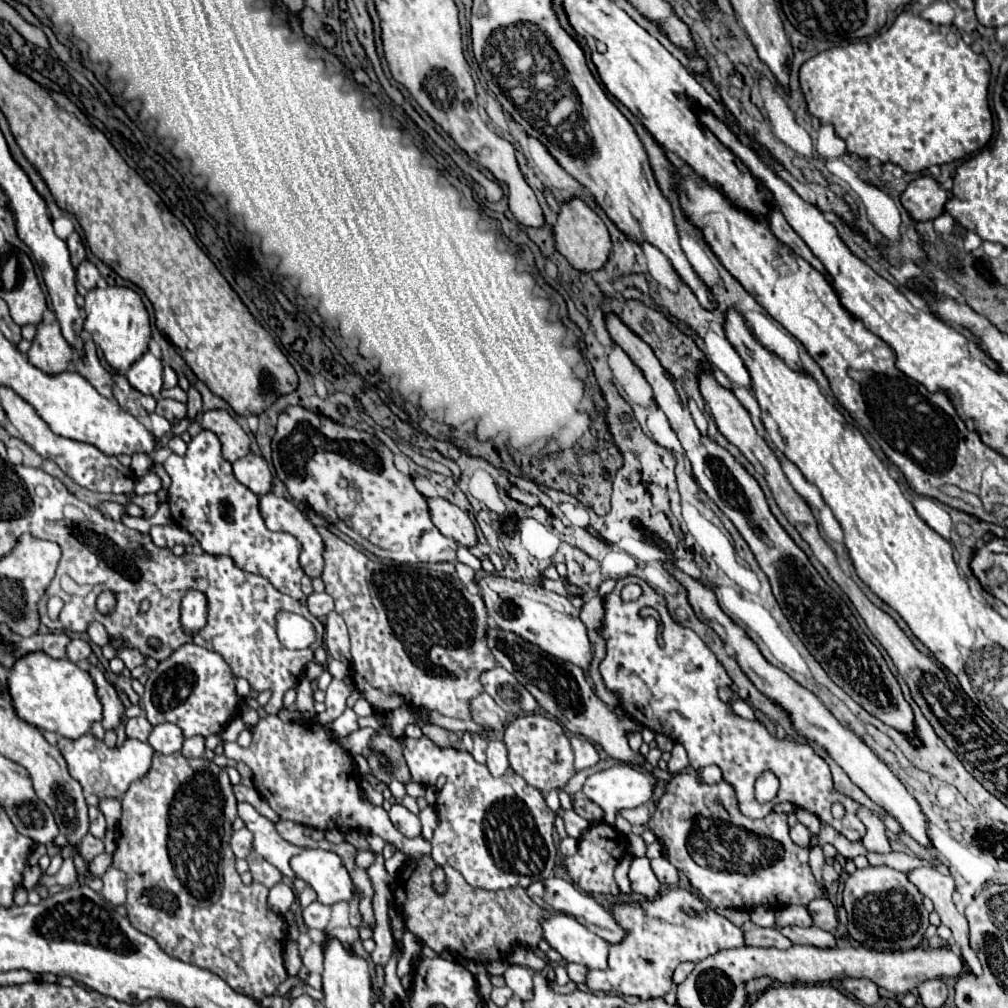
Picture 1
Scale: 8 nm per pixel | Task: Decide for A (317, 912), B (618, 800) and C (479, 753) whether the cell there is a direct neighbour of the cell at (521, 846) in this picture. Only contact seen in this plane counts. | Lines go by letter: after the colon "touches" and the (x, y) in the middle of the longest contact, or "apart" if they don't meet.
A: apart
B: apart
C: touches (476, 760)

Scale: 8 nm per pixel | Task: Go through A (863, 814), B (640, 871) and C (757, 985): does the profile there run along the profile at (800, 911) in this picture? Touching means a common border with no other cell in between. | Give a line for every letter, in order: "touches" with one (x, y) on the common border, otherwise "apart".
A: apart
B: apart
C: apart

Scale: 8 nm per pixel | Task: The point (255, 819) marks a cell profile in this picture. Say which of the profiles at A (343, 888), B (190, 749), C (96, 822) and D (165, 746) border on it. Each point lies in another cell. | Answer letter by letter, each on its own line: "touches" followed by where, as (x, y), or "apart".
A: touches (291, 858)
B: apart
C: apart
D: apart

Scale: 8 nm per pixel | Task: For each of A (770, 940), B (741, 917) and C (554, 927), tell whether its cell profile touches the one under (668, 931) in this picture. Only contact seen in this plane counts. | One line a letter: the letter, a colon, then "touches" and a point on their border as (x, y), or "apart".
A: touches (744, 936)
B: touches (727, 919)
C: touches (607, 961)

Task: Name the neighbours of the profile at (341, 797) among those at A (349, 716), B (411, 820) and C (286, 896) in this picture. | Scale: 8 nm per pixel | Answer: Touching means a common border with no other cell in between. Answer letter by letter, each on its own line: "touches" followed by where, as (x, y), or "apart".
A: touches (331, 732)
B: touches (399, 830)
C: apart

